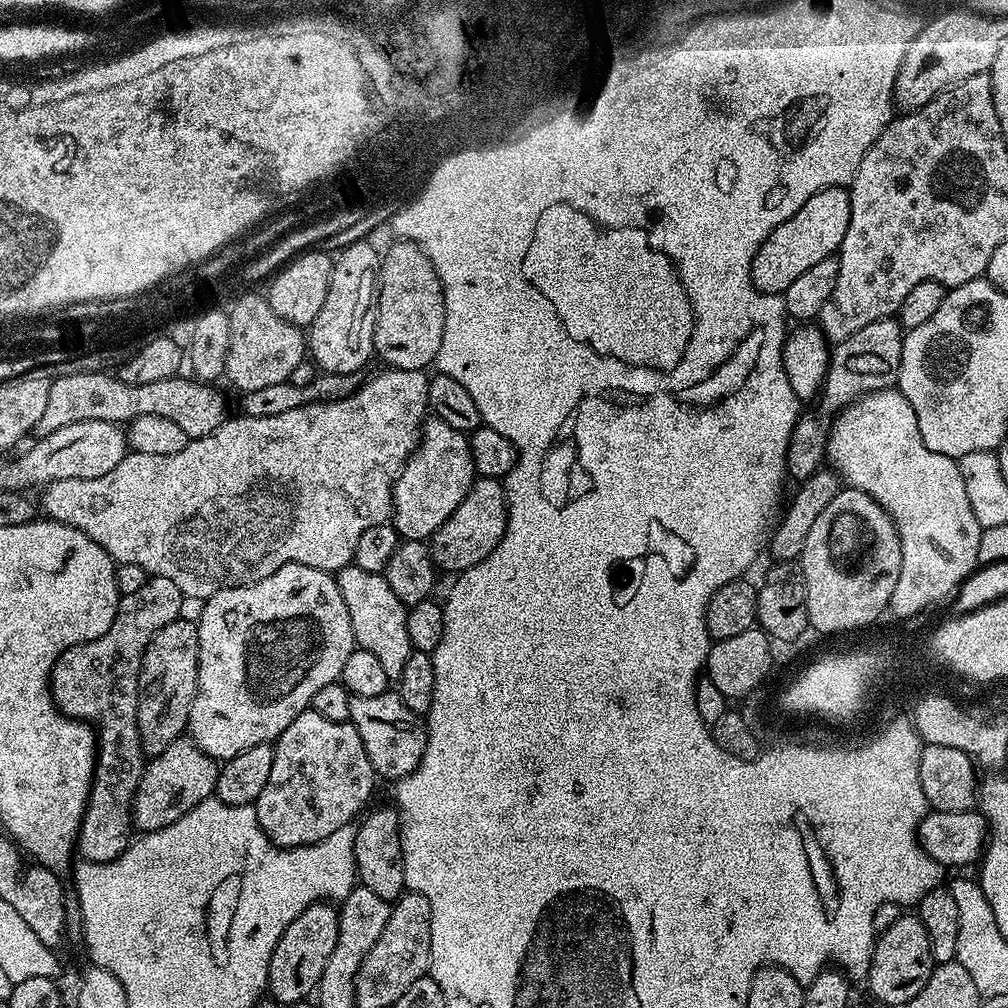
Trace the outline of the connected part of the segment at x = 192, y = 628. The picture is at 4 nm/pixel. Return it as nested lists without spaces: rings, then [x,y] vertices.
[[[182,618],[154,634],[143,654],[139,670],[138,730],[140,744],[149,757],[162,754],[170,742],[187,729],[190,706],[196,697],[198,632],[195,622]]]

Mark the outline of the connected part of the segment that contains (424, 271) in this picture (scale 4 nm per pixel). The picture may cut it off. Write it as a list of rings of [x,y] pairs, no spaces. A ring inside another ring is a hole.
[[[397,239],[382,256],[378,273],[378,295],[376,297],[376,325],[372,346],[377,357],[385,360],[388,368],[401,368],[424,372],[435,361],[438,346],[442,346],[442,330],[444,329],[444,291],[440,285],[438,274],[426,258],[426,254],[411,240]]]

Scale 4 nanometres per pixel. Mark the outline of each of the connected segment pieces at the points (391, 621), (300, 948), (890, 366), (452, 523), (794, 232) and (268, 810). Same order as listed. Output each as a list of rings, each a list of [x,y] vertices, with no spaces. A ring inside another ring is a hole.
[[[351,563],[335,573],[338,590],[342,590],[342,599],[346,602],[346,610],[350,610],[350,626],[354,626],[354,638],[359,647],[370,650],[382,662],[389,681],[399,681],[402,670],[406,667],[406,658],[414,651],[410,642],[410,634],[406,630],[408,608],[399,600],[387,584],[384,574],[362,570]]]
[[[331,903],[311,904],[278,938],[278,946],[274,946],[274,954],[268,967],[267,995],[277,1000],[282,1006],[290,1006],[299,1000],[309,999],[319,989],[322,970],[326,970],[326,962],[330,954],[334,954],[334,946],[338,946],[339,911]]]
[[[889,318],[870,322],[870,326],[862,326],[862,330],[850,334],[850,338],[839,341],[831,349],[828,373],[824,376],[818,404],[836,414],[868,392],[893,387],[900,378],[904,334],[905,329],[899,319]]]
[[[481,476],[472,484],[472,488],[462,498],[458,510],[450,514],[448,521],[430,537],[432,561],[441,573],[465,572],[470,566],[482,562],[498,542],[502,542],[502,534],[508,521],[508,503],[504,497],[504,485],[497,477]]]
[[[847,187],[827,188],[818,190],[798,214],[786,218],[782,226],[778,226],[758,246],[758,254],[754,254],[752,259],[752,285],[760,292],[765,292],[771,296],[781,295],[791,284],[797,280],[810,266],[815,266],[817,262],[822,262],[822,258],[836,256],[842,246],[842,238],[846,238],[846,230],[850,226],[850,191]]]
[[[309,710],[298,714],[298,718],[294,718],[294,722],[290,722],[290,726],[286,726],[286,730],[282,730],[282,734],[277,736],[274,741],[274,766],[270,769],[270,779],[267,780],[266,787],[262,789],[262,794],[258,794],[256,799],[254,805],[256,817],[262,830],[272,839],[273,844],[277,844],[280,848],[305,848],[308,844],[322,842],[324,838],[333,834],[334,830],[351,825],[369,807],[368,799],[371,798],[372,791],[376,788],[376,782],[378,783],[378,775],[370,764],[366,748],[363,746],[362,738],[359,737],[355,726],[349,722],[330,722],[330,718],[322,718],[322,714]]]

